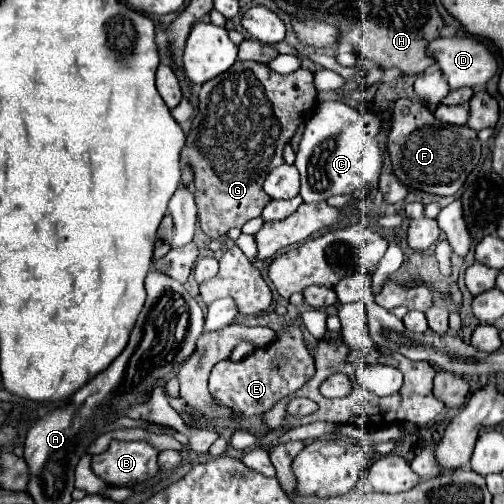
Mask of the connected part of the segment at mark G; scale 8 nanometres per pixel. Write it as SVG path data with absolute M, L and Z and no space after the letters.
M235 62L227 72L205 82L199 90L199 110L191 120L185 148L181 152L181 162L191 164L195 170L195 204L199 212L201 230L219 240L231 228L241 228L251 218L261 216L263 208L271 198L263 192L263 182L267 174L281 166L283 148L295 136L299 124L303 124L317 104L317 90L313 86L313 72L299 68L293 74L281 76L267 70L265 64L257 62Z

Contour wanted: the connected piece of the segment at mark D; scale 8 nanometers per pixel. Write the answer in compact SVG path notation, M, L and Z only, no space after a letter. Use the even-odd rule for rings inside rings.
M471 36L437 38L437 40L429 42L427 54L431 54L431 56L437 60L441 72L443 72L445 78L449 80L451 90L457 90L457 88L463 88L463 86L469 86L469 88L483 86L483 84L487 84L487 82L497 74L497 70L499 70L499 62L497 62L495 54L487 48L487 44L483 44L481 40L471 38Z

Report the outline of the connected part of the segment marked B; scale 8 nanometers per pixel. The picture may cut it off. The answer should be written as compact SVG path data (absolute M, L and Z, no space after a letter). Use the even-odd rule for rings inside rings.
M111 440L103 454L91 458L91 470L109 486L129 486L153 478L159 472L159 450L149 442Z

